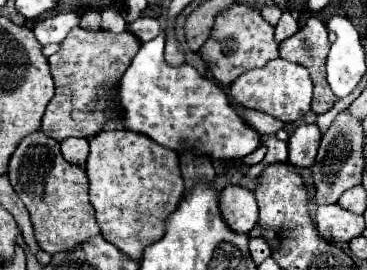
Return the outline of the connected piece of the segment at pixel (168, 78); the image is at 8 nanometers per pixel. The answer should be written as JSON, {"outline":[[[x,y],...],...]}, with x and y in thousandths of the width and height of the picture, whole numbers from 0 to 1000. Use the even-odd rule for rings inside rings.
{"outline":[[[441,130],[384,167],[322,307],[322,352],[338,396],[338,478],[392,493],[480,567],[501,537],[534,537],[578,596],[632,596],[692,567],[714,537],[714,507],[632,404],[621,352],[589,307],[550,285],[512,233],[490,248],[452,241]]]}

